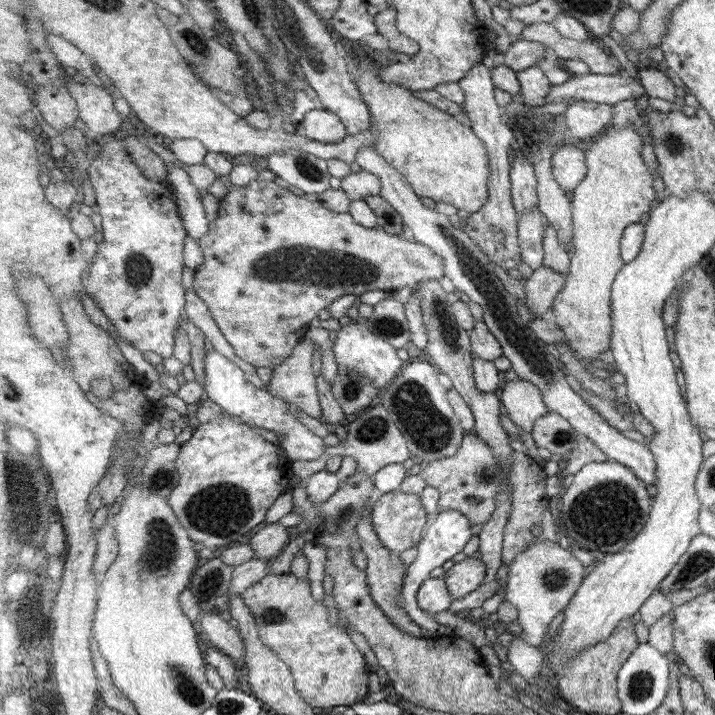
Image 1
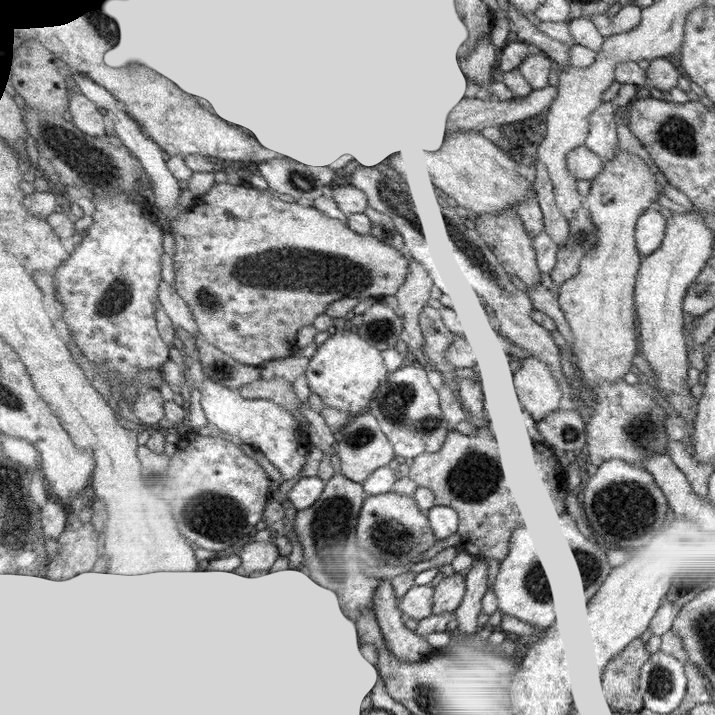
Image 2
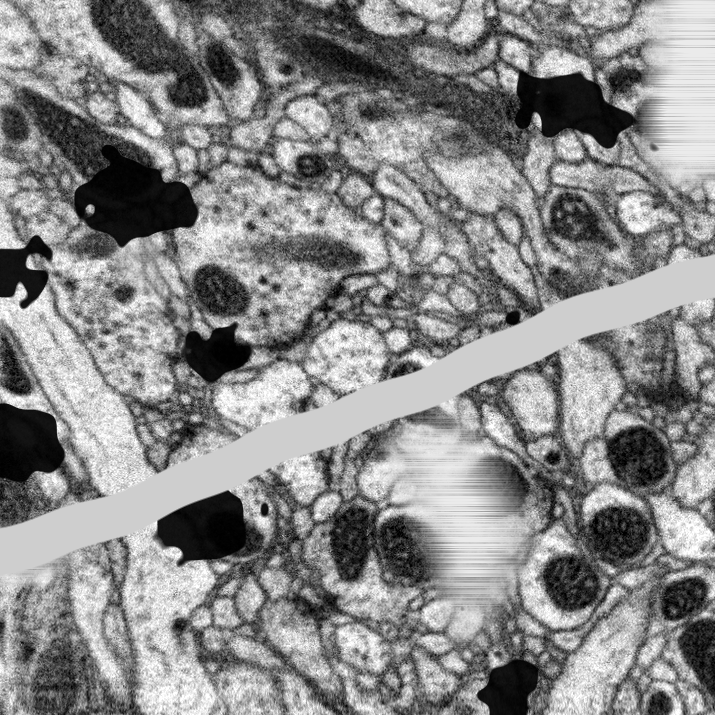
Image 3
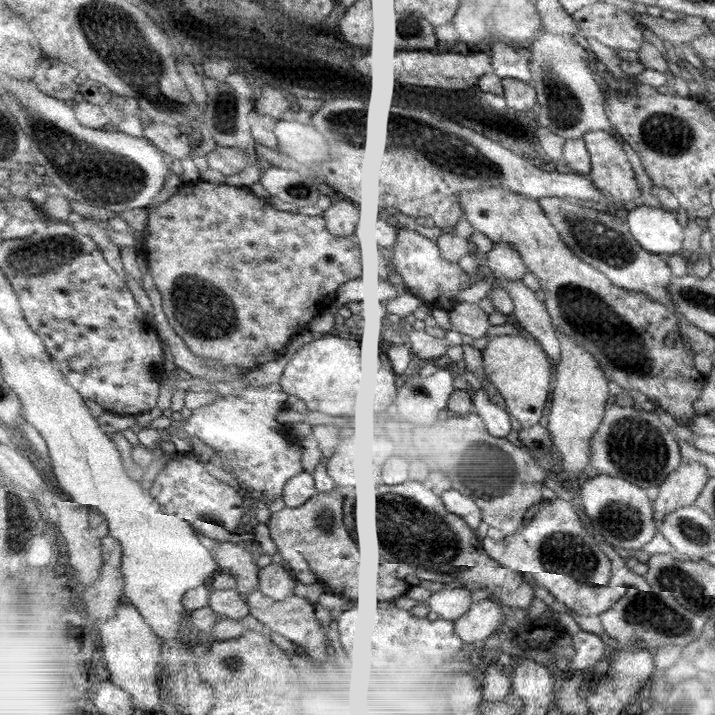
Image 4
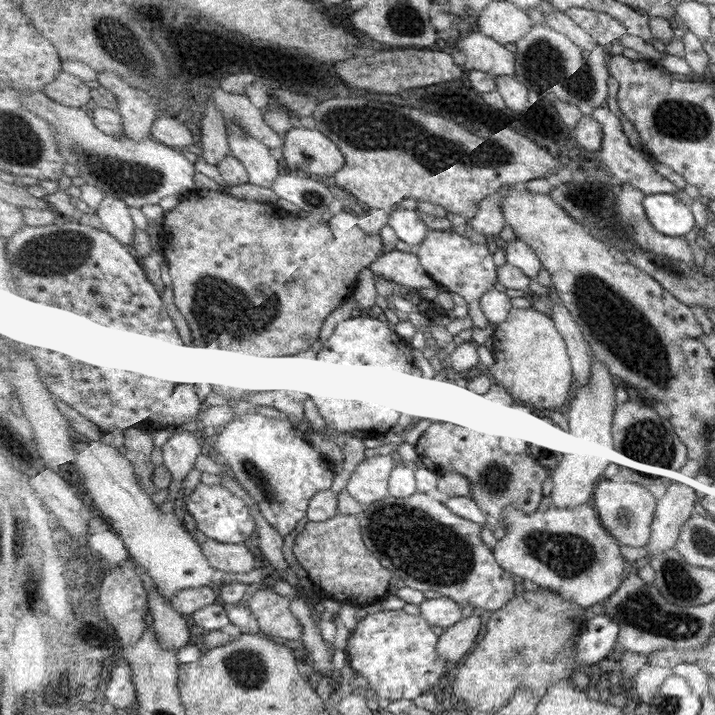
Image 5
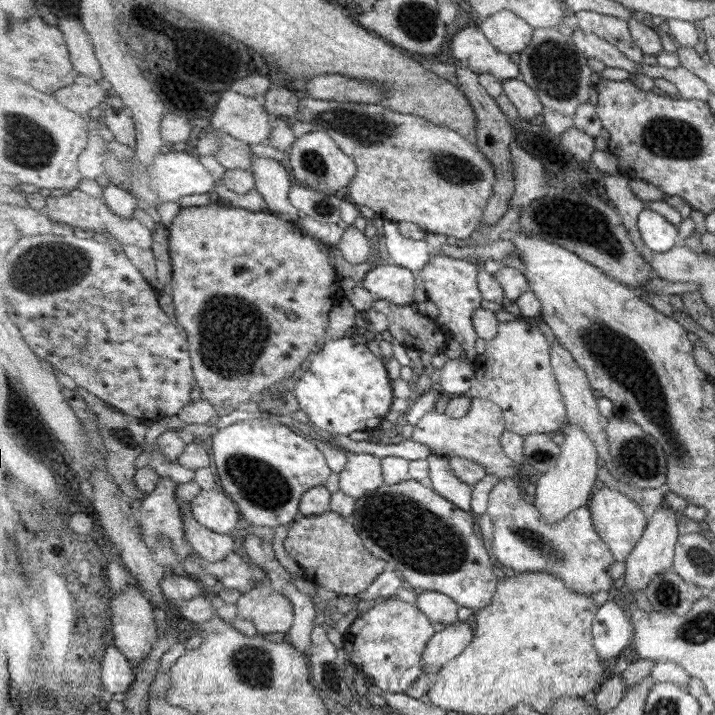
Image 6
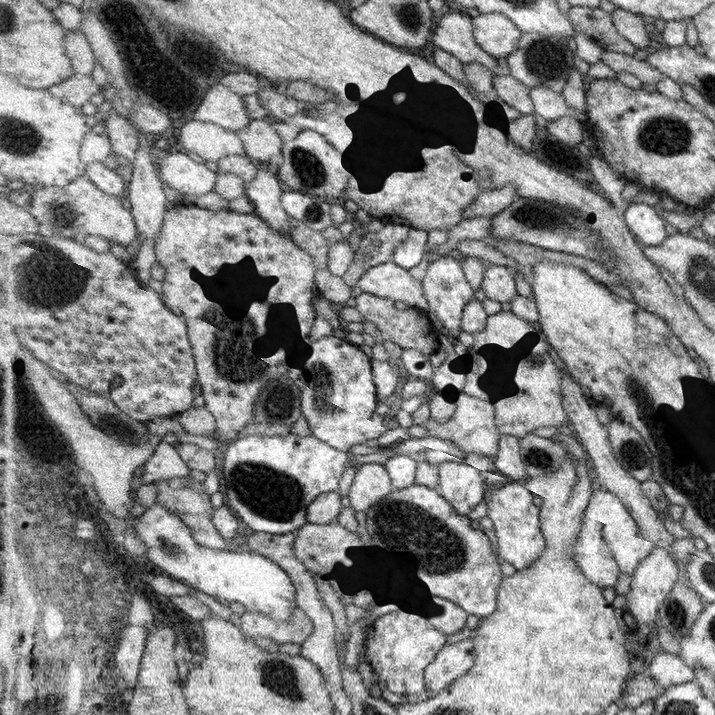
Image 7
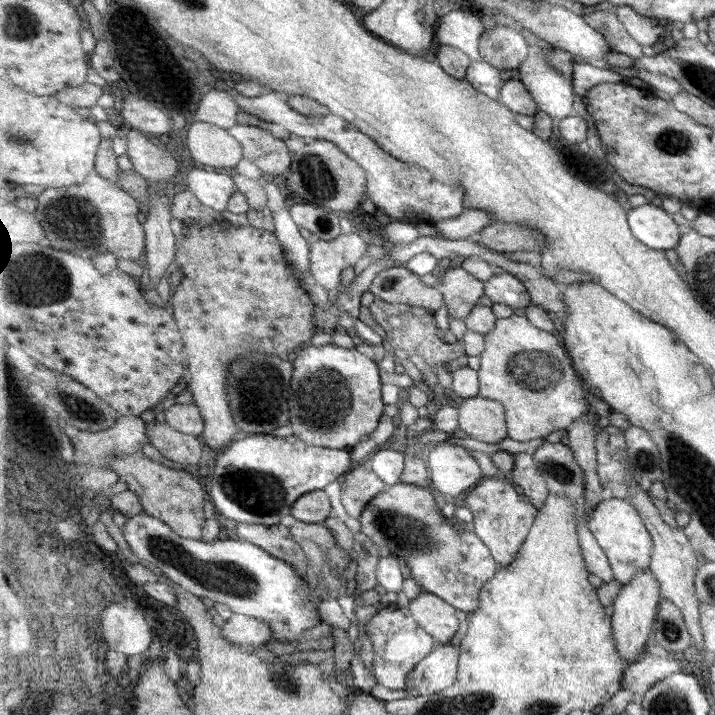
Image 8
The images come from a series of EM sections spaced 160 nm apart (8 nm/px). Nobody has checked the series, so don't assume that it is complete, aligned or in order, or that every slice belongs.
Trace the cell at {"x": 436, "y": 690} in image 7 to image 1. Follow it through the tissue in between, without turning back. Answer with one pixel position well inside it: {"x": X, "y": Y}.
{"x": 464, "y": 578}

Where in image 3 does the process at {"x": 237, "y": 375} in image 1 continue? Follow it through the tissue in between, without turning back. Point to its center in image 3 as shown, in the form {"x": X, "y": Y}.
{"x": 273, "y": 404}

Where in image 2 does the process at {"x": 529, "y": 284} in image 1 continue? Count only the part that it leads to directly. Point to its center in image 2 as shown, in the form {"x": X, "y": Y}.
{"x": 583, "y": 230}

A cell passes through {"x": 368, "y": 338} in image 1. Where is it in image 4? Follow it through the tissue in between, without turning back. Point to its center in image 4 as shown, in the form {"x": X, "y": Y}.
{"x": 338, "y": 377}

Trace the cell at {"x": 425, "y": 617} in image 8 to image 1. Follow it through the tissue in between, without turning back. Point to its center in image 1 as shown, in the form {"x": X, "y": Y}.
{"x": 435, "y": 597}

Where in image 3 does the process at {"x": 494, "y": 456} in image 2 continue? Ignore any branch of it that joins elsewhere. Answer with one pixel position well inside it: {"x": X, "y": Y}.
{"x": 515, "y": 501}

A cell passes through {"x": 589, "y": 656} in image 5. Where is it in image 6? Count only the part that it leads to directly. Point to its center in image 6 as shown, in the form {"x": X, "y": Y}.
{"x": 613, "y": 630}

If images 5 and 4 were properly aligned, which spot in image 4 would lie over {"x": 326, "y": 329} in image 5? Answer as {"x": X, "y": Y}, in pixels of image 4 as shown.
{"x": 291, "y": 348}

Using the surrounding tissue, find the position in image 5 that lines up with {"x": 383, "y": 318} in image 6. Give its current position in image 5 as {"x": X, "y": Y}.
{"x": 397, "y": 298}

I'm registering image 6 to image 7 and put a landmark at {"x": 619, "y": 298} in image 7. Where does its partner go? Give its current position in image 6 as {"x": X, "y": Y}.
{"x": 629, "y": 302}

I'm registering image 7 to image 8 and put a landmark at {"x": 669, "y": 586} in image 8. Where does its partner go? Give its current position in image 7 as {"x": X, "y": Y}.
{"x": 679, "y": 590}

